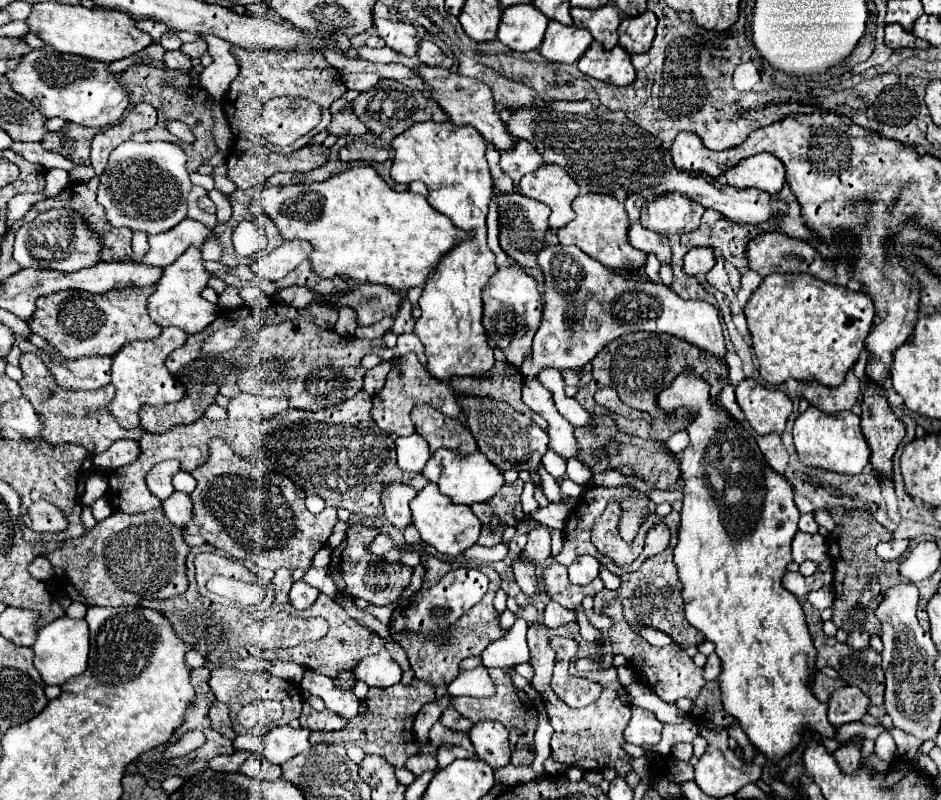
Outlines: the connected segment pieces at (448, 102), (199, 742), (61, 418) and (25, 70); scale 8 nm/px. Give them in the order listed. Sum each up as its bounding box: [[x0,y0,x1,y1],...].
[[420,64,514,150],[164,730,206,758],[18,354,144,454],[6,48,128,126]]

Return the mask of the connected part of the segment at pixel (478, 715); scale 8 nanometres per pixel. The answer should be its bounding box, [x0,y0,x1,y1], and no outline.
[452,668,536,766]

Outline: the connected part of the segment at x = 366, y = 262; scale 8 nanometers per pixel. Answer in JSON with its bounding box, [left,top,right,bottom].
[250,166,466,290]

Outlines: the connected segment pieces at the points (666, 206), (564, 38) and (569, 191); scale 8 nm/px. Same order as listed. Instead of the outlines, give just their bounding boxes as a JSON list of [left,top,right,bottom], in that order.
[[642,192,706,234],[540,22,594,64],[518,164,578,228]]

